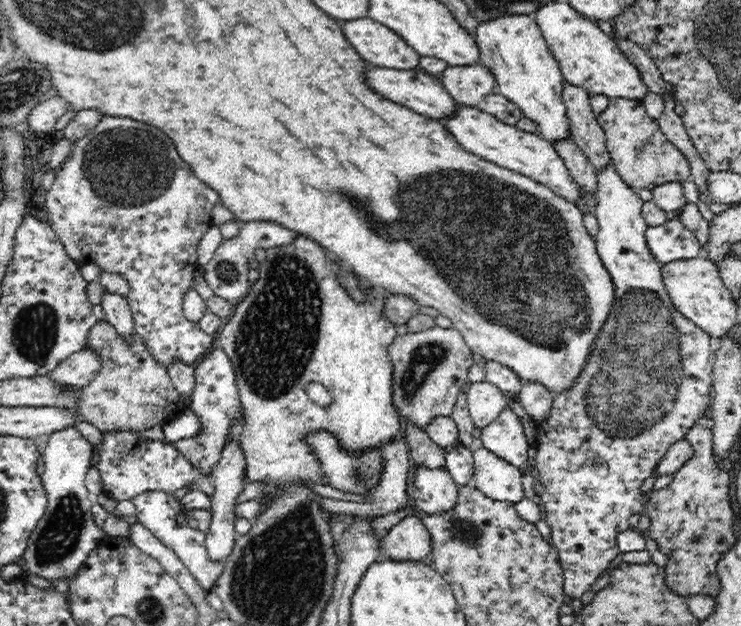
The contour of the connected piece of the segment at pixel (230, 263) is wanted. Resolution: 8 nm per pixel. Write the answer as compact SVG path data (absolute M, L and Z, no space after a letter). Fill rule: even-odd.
M274 222L241 223L239 233L234 238L224 239L216 249L211 261L201 268L204 281L208 283L212 294L224 298L230 303L239 303L249 293L251 283L248 280L248 270L250 270L251 261L257 250L262 248L266 251L272 246L288 246L290 242L294 242L296 234L296 231L288 230Z

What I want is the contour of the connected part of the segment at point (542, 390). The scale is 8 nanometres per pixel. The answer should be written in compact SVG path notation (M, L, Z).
M530 380L522 385L521 391L516 394L515 399L520 401L520 404L526 410L534 422L544 420L550 416L552 408L553 393L549 388L545 388L541 382Z

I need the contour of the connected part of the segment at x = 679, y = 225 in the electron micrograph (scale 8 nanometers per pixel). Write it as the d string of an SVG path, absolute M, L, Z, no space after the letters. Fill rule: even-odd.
M679 218L649 226L645 235L650 252L661 265L674 260L696 258L703 252L694 234Z

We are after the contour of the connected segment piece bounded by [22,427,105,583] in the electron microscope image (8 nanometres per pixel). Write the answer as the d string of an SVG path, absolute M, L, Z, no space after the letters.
M66 427L64 430L50 434L44 452L41 454L44 460L44 474L41 479L47 492L48 506L42 518L38 521L36 528L30 534L28 545L23 556L23 563L26 570L32 575L42 577L46 580L58 581L63 577L68 577L72 581L86 561L88 554L94 551L105 535L103 529L94 523L91 508L94 499L86 489L86 474L90 470L90 461L93 454L93 445L75 427Z

